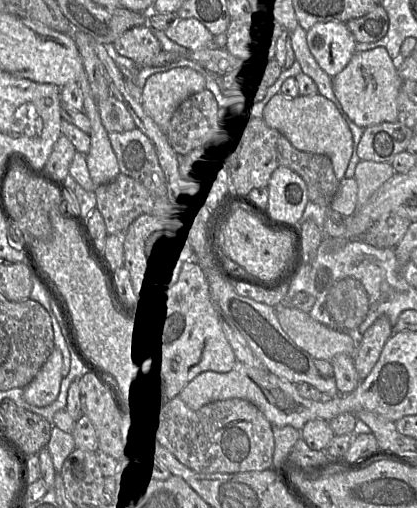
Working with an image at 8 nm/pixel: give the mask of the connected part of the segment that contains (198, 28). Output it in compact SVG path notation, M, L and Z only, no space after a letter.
M195 18L179 19L164 32L169 39L188 50L210 48L214 45L214 35Z

